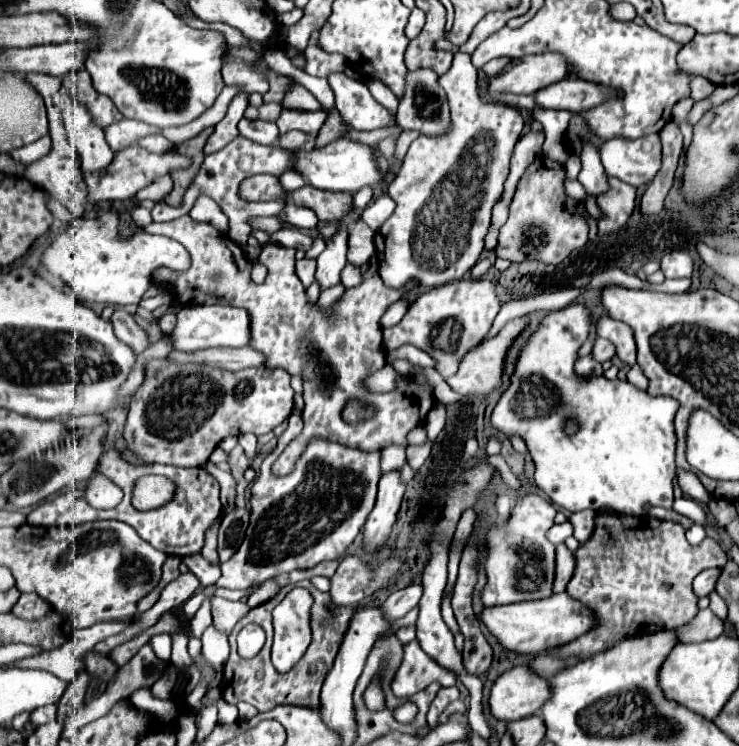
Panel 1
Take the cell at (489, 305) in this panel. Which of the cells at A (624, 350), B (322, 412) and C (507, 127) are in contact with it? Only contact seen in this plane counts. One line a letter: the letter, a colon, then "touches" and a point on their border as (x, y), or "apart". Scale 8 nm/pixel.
A: apart
B: touches (382, 340)
C: touches (445, 283)

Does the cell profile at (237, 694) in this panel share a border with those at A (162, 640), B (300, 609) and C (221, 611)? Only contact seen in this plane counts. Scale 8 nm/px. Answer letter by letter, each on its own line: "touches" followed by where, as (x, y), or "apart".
A: apart
B: touches (273, 632)
C: touches (239, 620)

